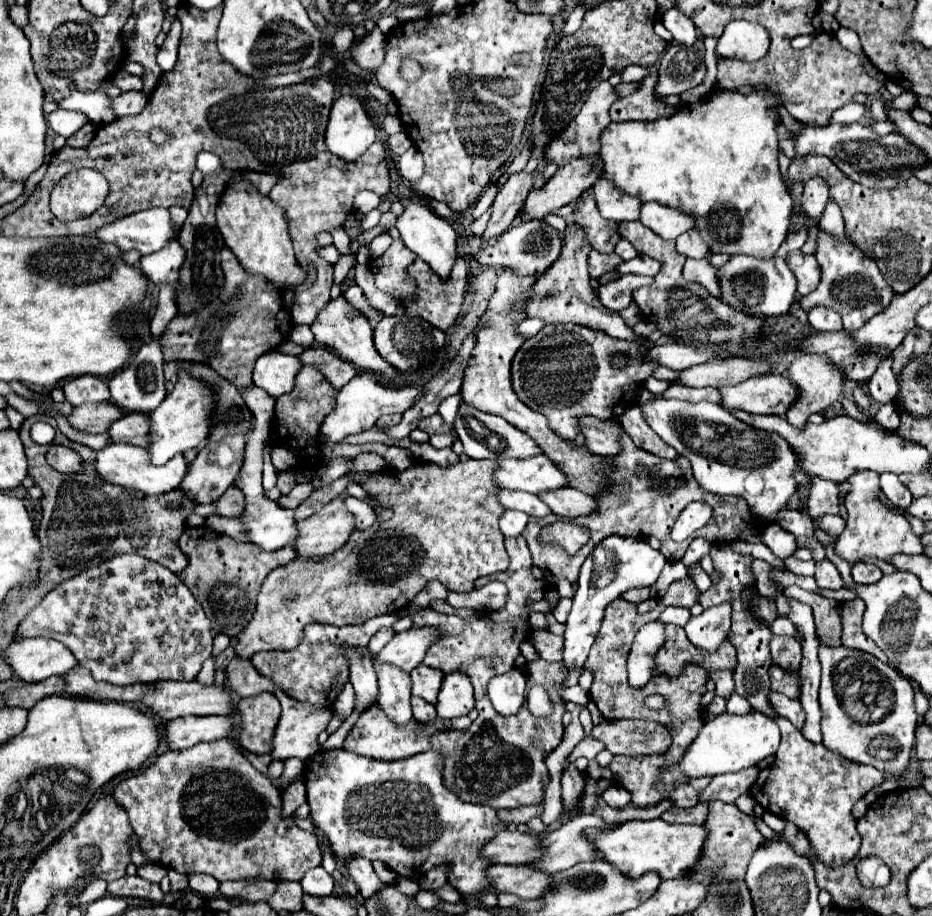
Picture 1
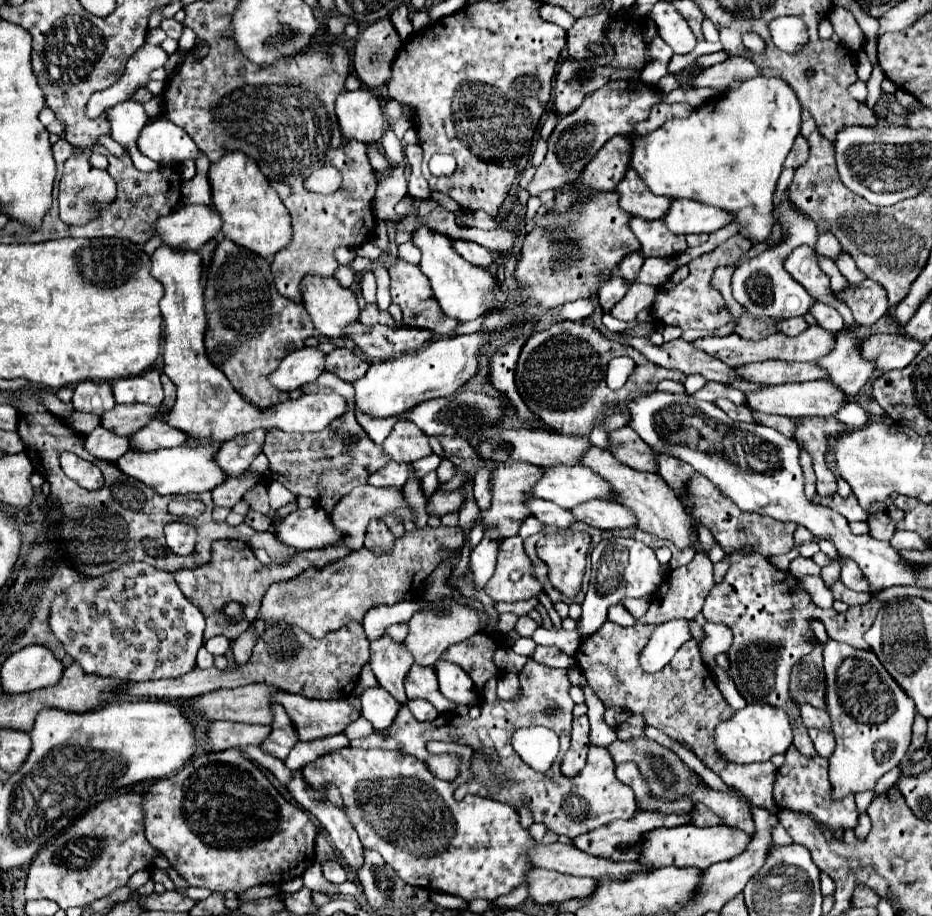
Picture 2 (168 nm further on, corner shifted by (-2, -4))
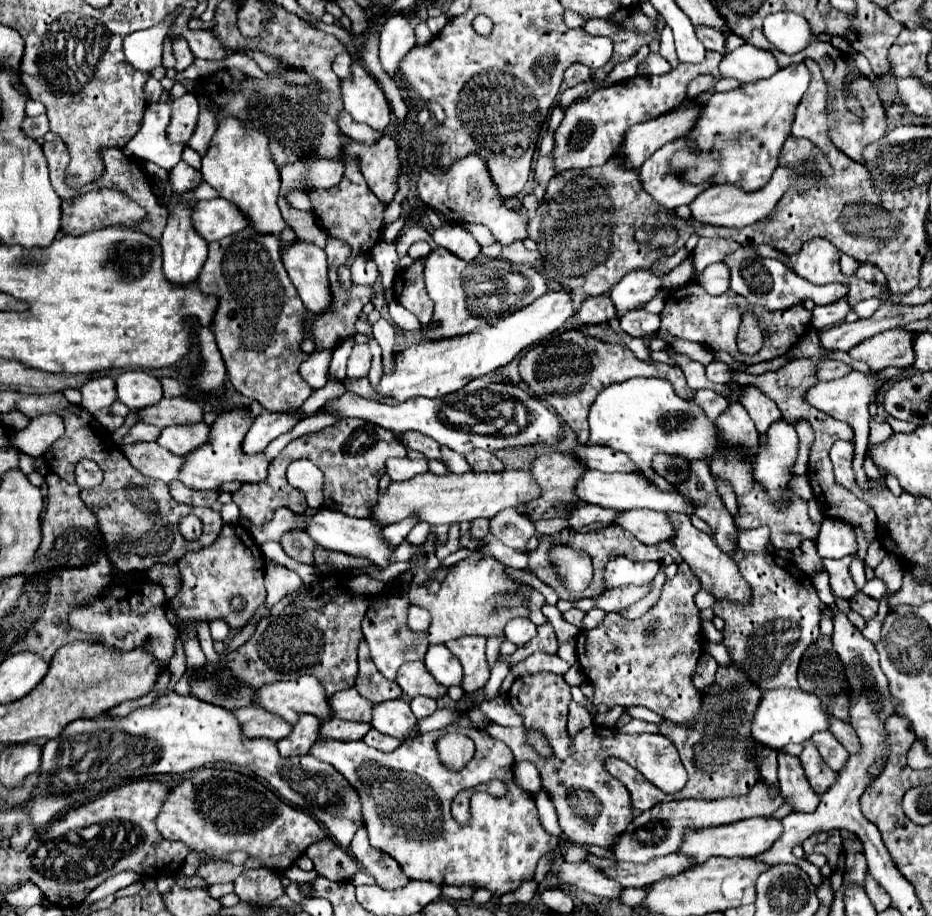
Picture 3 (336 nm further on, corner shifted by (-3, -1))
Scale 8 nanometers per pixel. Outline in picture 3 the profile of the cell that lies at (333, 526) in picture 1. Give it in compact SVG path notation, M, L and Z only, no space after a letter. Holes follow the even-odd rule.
M502 470L502 472L466 472L466 474L444 474L436 476L432 472L418 474L416 478L404 482L390 482L384 492L378 492L378 504L370 506L370 520L380 522L380 526L396 524L406 518L418 518L430 526L440 524L460 524L474 518L492 518L504 508L516 508L528 500L540 496L540 488L532 482L532 476L522 470Z

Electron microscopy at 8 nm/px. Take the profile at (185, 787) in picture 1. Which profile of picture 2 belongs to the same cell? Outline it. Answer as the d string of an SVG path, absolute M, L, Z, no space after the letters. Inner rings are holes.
M239 749L199 755L173 777L159 779L145 793L143 811L147 841L151 841L151 845L155 845L189 881L189 885L195 887L241 893L261 883L281 885L303 875L303 871L315 861L317 827L309 815L289 803L265 777L265 773L259 771L257 765Z

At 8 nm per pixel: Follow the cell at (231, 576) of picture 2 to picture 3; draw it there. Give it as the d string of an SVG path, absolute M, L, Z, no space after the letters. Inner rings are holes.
M224 526L216 542L200 552L188 552L180 562L180 590L172 598L172 612L180 624L180 636L184 640L186 668L198 670L206 666L206 656L196 640L196 630L192 622L212 622L224 620L230 628L242 630L254 616L256 608L266 600L264 588L264 554L250 530L242 526Z

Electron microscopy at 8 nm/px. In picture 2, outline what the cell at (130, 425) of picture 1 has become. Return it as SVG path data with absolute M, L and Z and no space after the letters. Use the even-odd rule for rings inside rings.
M163 419L151 421L139 433L129 437L131 445L139 451L157 451L157 449L171 449L187 443L187 433L179 433L179 429L167 425Z

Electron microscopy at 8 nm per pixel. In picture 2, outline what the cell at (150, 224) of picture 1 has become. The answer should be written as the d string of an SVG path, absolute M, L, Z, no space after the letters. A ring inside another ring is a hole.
M185 205L181 209L177 209L175 213L169 213L167 217L159 219L155 223L155 235L161 235L163 243L171 245L173 249L197 251L221 235L221 217L209 205Z

